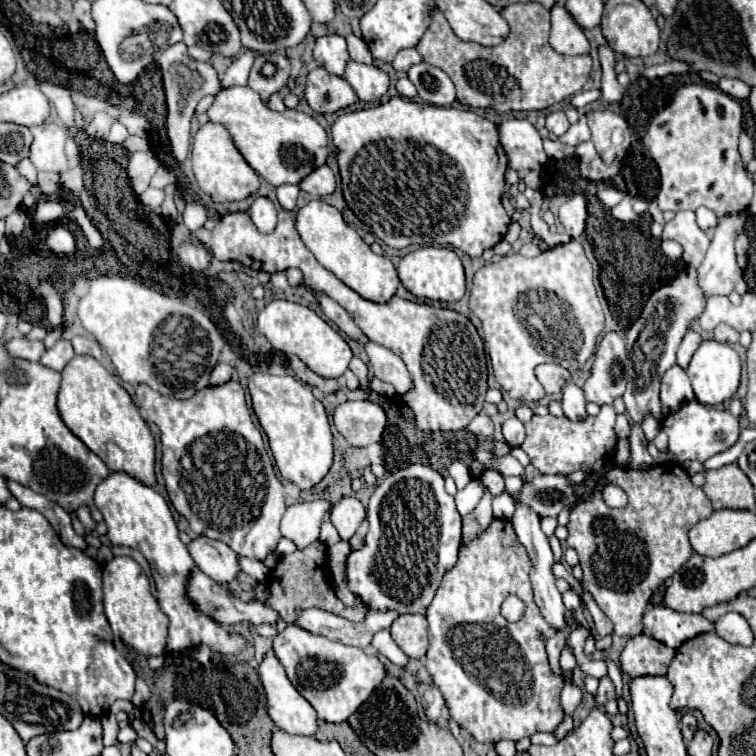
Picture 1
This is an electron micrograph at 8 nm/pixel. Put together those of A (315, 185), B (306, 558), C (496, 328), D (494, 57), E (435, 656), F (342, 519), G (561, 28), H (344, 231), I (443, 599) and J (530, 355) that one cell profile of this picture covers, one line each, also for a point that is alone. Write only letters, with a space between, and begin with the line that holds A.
A
B
C J
D
E I
F
G
H

